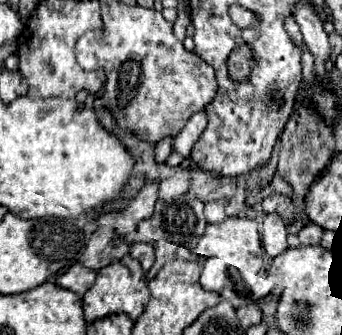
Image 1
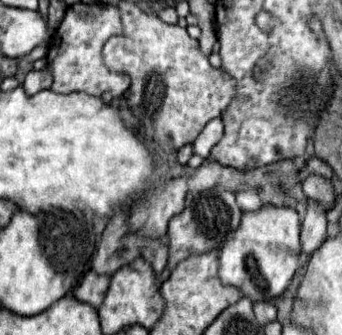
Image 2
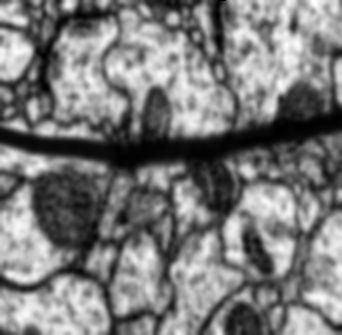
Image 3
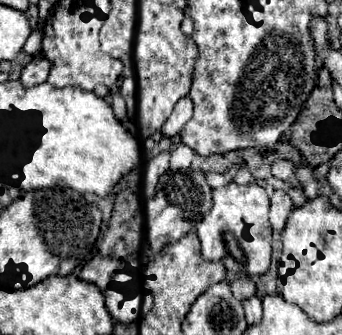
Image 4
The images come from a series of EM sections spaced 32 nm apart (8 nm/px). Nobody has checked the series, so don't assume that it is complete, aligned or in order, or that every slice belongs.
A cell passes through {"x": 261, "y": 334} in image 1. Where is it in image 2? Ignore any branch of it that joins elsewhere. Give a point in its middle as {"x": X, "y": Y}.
{"x": 273, "y": 332}

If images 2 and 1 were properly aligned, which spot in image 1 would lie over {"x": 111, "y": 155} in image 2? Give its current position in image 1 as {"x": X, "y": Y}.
{"x": 84, "y": 160}

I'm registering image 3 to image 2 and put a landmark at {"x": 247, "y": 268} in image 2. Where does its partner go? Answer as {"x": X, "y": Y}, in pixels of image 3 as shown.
{"x": 248, "y": 249}

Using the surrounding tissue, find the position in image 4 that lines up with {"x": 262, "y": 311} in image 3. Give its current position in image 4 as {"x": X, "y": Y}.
{"x": 240, "y": 303}

